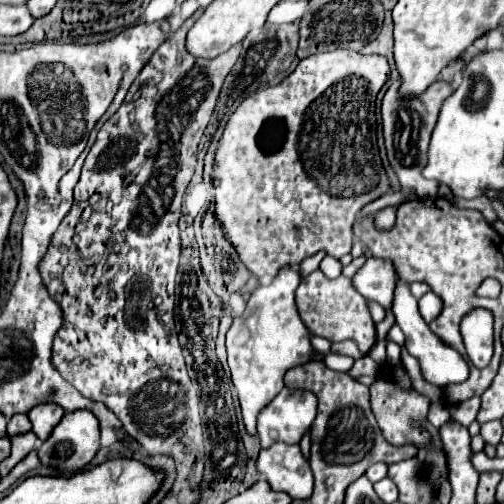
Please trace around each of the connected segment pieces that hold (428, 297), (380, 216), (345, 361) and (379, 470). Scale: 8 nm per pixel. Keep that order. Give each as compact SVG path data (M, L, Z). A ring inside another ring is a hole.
M427 292L419 300L419 312L425 318L425 322L435 320L441 314L441 308L443 308L443 302L441 302L441 298L435 292Z
M397 206L385 208L385 210L377 212L375 222L377 222L381 228L391 228L391 224L395 224L395 210L397 210Z
M325 354L323 356L323 364L331 370L341 370L347 372L349 370L349 358L347 356L335 356L335 354Z
M373 464L373 466L369 466L369 470L365 472L365 476L367 476L371 482L383 480L383 478L387 476L387 464Z

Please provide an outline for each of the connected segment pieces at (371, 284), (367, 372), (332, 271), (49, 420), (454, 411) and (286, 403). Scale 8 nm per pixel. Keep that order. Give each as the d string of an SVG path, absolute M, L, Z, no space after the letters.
M367 258L365 266L357 272L353 278L353 286L359 294L363 294L369 300L379 302L385 308L385 320L377 324L377 338L383 340L389 332L389 328L395 324L395 316L391 312L393 306L393 292L397 284L397 270L391 260L381 258Z
M363 356L353 364L353 368L349 370L349 376L353 376L353 378L357 378L357 376L375 376L377 370L379 370L379 364L373 362L371 356Z
M325 256L323 260L321 260L321 264L319 264L319 270L327 276L327 278L337 278L337 276L341 276L341 262L337 260L337 258L331 258L331 256Z
M39 404L35 406L27 416L33 424L33 432L41 438L47 440L53 432L53 428L59 424L59 420L63 418L65 410L59 408L57 404Z
M471 398L471 400L459 402L459 404L451 404L451 406L449 406L451 418L455 418L455 422L459 422L461 426L469 428L469 424L471 424L471 422L475 420L475 416L477 416L479 404L481 404L479 398Z
M283 388L259 416L257 430L261 448L269 448L275 442L299 444L315 420L315 412L317 400L311 392L291 392Z

